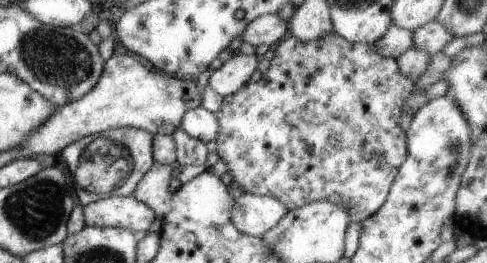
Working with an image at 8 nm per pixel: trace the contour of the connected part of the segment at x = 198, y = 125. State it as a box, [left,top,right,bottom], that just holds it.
[179,106,219,143]

